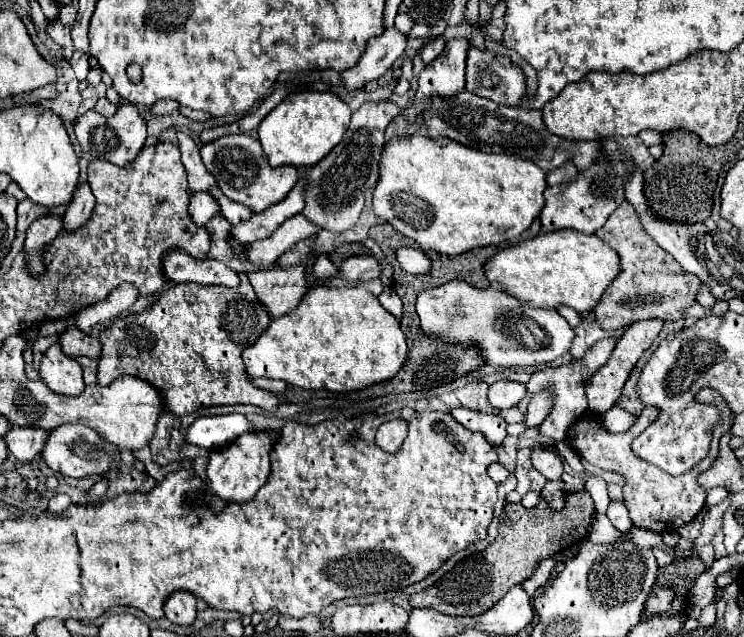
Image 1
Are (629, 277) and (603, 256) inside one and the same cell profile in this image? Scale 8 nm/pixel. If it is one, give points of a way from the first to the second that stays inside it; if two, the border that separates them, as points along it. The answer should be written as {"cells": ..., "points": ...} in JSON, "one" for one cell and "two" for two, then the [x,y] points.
{"cells":"two","points":[[590,312],[605,292],[605,289],[610,285],[610,282],[620,273],[620,260],[618,260],[617,253],[594,234]]}

